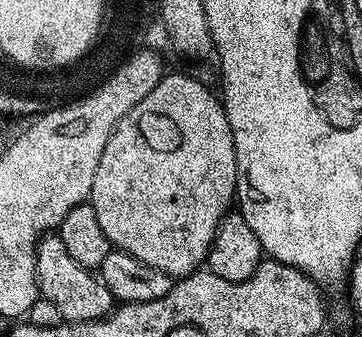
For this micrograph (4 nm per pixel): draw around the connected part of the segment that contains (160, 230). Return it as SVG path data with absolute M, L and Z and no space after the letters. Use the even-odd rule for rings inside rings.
M167 72L161 81L120 119L120 123L112 131L108 143L104 147L104 155L100 155L100 167L96 167L96 179L92 179L92 191L90 192L89 205L96 211L96 219L100 222L100 228L104 230L104 235L108 235L111 246L115 250L132 255L140 259L153 269L164 271L172 279L181 279L195 272L205 262L210 254L210 244L214 242L214 236L218 230L218 225L223 217L231 212L236 201L238 191L238 164L236 163L236 147L232 143L232 127L228 127L226 109L222 105L219 94L214 93L202 81L197 81L194 77L189 77L186 73Z

